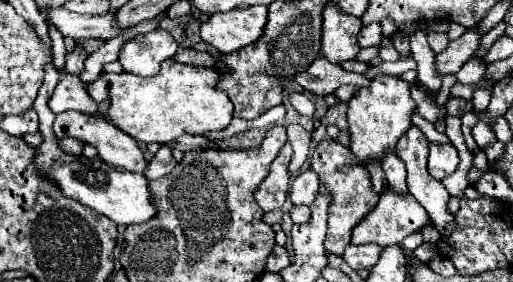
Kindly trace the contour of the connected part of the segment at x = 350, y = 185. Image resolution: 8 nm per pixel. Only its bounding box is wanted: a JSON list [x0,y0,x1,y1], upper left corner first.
[312,139,378,243]

